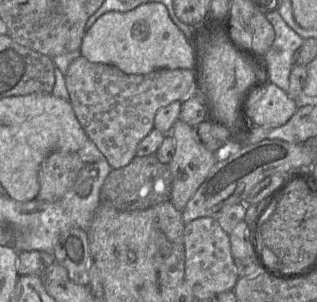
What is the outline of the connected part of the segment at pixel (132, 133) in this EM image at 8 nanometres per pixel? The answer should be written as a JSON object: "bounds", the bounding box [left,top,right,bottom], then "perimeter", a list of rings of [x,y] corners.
{"bounds":[65,56,191,169],"perimeter":[[[80,56],[69,66],[65,85],[81,127],[104,155],[111,168],[118,169],[128,165],[136,157],[138,144],[154,129],[157,111],[172,102],[182,101],[191,94],[191,80],[190,69],[159,69],[148,74],[128,75],[114,66],[92,63]]]}

